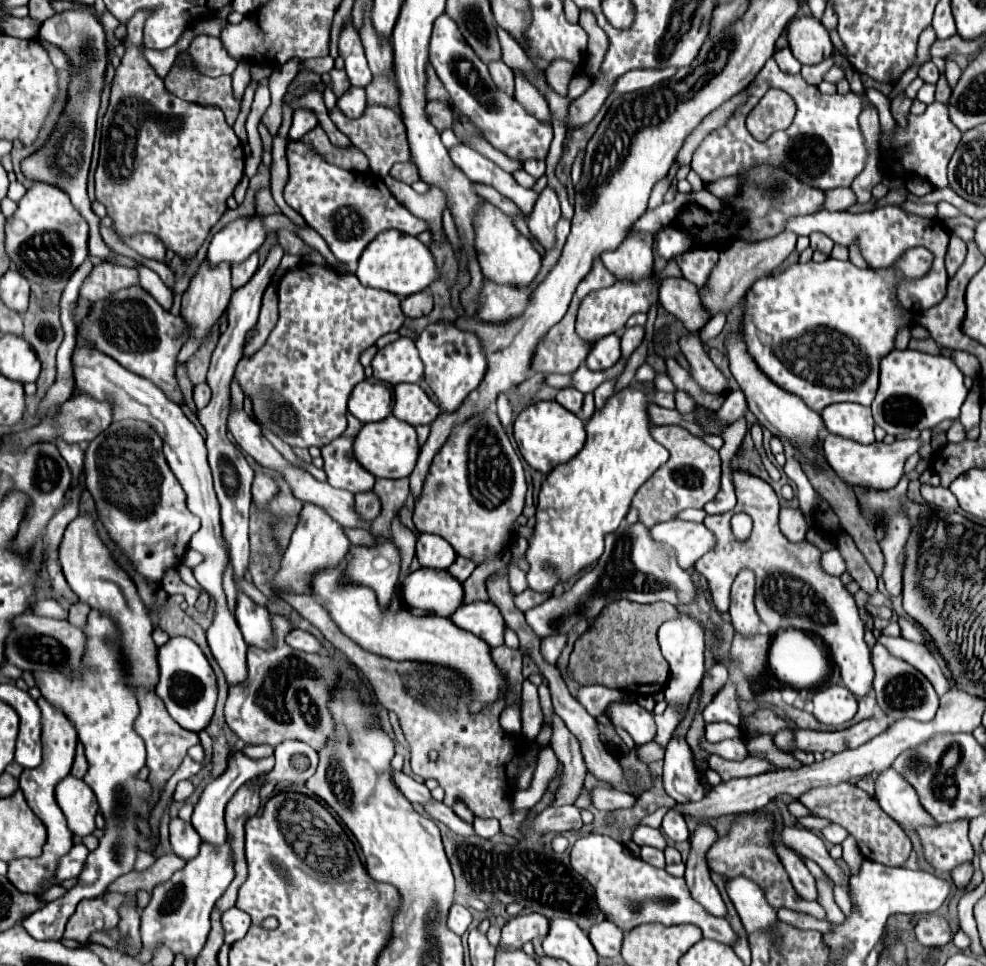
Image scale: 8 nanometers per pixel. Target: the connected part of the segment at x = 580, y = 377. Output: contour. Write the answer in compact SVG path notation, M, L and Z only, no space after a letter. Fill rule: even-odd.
M617 362L613 368L609 368L609 370L605 370L605 372L591 372L591 370L587 370L585 364L581 364L579 370L571 374L571 386L577 388L579 392L583 392L583 394L593 392L601 382L619 376L619 374L623 372L623 368L625 368L625 366L623 366L621 362Z

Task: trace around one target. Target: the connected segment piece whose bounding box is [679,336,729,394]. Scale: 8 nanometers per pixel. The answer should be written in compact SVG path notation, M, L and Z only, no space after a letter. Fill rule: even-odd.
M683 336L681 338L681 350L685 358L691 364L691 376L697 380L697 384L713 394L727 394L727 378L719 372L719 368L711 362L707 352L701 346L701 340L697 336Z

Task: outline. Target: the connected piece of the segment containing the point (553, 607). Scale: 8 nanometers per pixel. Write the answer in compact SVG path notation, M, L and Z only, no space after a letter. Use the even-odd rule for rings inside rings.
M623 522L615 532L605 536L605 552L599 562L583 572L583 576L561 596L551 596L543 604L525 612L527 624L535 630L537 636L545 638L551 634L565 634L581 620L589 620L601 614L605 606L621 598L653 604L669 602L673 606L685 606L695 602L697 588L691 580L691 574L683 570L675 560L675 550L669 544L657 542L651 538L651 532L641 522L629 526Z

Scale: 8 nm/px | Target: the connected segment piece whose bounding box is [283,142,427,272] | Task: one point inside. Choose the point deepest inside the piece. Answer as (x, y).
(348, 209)

